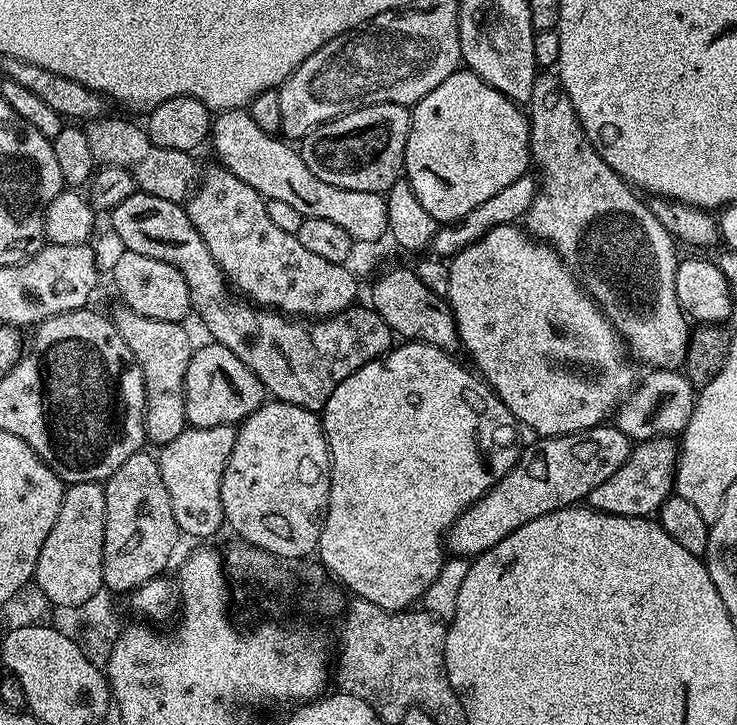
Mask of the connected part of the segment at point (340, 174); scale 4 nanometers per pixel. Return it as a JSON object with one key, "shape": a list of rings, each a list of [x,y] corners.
{"shape":[[[375,104],[374,106],[366,106],[359,108],[353,112],[347,112],[345,116],[339,116],[337,120],[328,120],[325,124],[320,124],[316,128],[311,128],[305,134],[303,140],[299,141],[298,151],[301,158],[306,162],[306,166],[310,166],[310,170],[318,178],[322,178],[322,182],[330,182],[330,186],[342,186],[346,190],[366,190],[367,192],[387,193],[392,187],[392,183],[401,179],[404,171],[404,151],[406,150],[406,142],[410,134],[410,126],[412,125],[412,113],[403,104]]]}

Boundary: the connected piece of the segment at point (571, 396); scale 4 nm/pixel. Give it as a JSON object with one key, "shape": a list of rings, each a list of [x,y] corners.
{"shape":[[[506,224],[490,230],[482,238],[478,238],[478,242],[466,246],[456,256],[451,257],[448,269],[450,270],[450,290],[446,299],[448,305],[452,307],[456,329],[460,335],[460,348],[468,351],[469,358],[476,363],[475,371],[479,373],[484,383],[512,411],[512,415],[523,427],[525,424],[526,427],[533,428],[537,432],[535,434],[537,437],[565,436],[582,430],[590,430],[594,426],[605,423],[636,387],[638,383],[637,365],[630,359],[625,341],[617,332],[616,327],[608,321],[604,311],[597,306],[596,301],[581,288],[576,277],[560,261],[560,255],[552,249],[551,244],[543,243],[536,237],[528,235],[523,227]]]}

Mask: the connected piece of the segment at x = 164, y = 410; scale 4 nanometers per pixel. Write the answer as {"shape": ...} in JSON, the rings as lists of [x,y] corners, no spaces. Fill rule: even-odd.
{"shape":[[[118,306],[110,312],[112,324],[126,338],[126,346],[134,354],[138,366],[142,370],[144,389],[146,390],[146,406],[144,407],[144,434],[149,445],[163,446],[174,442],[178,434],[189,427],[186,418],[186,398],[184,383],[186,382],[186,366],[190,366],[190,358],[194,351],[194,343],[188,337],[183,323],[158,322],[158,318],[146,318],[125,306]]]}

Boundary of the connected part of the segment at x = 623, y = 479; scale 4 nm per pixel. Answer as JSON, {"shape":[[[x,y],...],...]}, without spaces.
{"shape":[[[661,438],[639,441],[633,447],[630,458],[626,458],[626,462],[622,462],[622,467],[617,473],[610,474],[610,478],[606,478],[606,482],[602,482],[602,486],[594,486],[594,490],[590,490],[586,501],[587,507],[593,508],[595,512],[605,512],[615,516],[651,517],[653,514],[659,513],[662,502],[666,502],[666,498],[673,495],[674,492],[677,459],[678,444],[675,439]]]}

